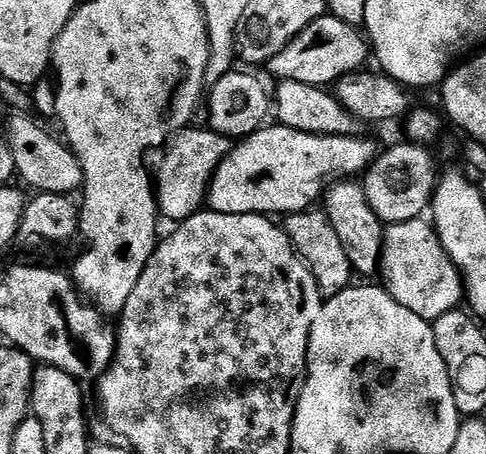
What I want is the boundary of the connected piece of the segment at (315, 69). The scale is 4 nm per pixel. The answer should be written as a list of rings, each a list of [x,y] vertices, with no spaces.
[[[332,16],[315,19],[307,29],[301,30],[283,52],[279,52],[267,64],[274,79],[286,82],[295,80],[299,84],[311,84],[322,88],[332,87],[346,74],[355,74],[371,58],[371,46],[366,35],[358,27],[343,24],[343,20]]]

